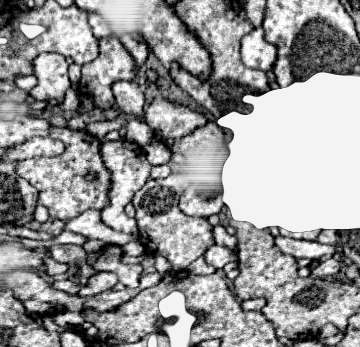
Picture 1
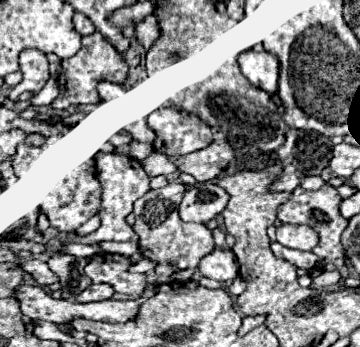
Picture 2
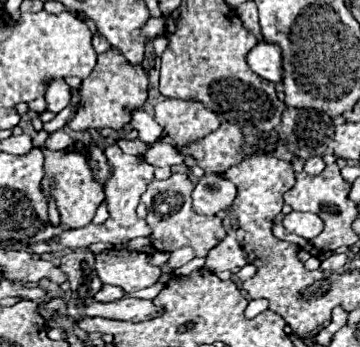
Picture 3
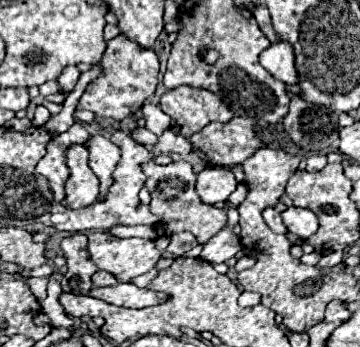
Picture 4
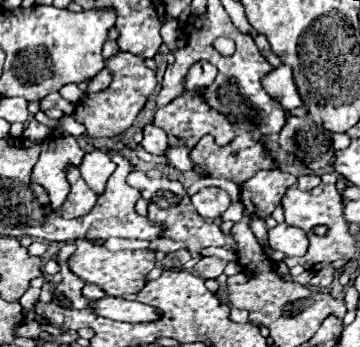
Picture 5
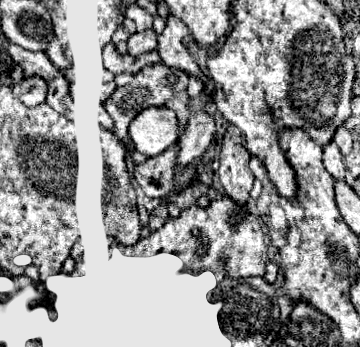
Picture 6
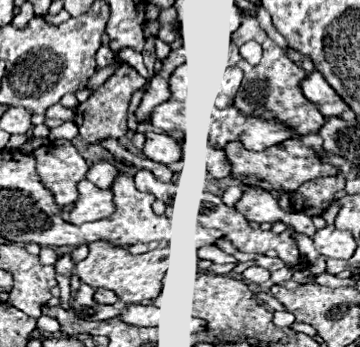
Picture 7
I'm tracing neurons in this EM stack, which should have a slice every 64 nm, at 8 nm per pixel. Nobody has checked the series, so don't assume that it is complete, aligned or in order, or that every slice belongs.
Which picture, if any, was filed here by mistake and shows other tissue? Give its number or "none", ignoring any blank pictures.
6

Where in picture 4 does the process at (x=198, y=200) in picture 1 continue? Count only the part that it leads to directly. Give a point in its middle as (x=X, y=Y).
(x=216, y=184)

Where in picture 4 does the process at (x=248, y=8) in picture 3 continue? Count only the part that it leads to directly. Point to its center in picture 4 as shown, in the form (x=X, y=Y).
(x=262, y=17)

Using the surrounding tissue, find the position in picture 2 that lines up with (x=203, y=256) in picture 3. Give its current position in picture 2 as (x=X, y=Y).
(x=196, y=262)

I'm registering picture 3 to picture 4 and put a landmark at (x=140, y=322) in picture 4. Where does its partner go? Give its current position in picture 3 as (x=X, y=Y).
(x=150, y=333)

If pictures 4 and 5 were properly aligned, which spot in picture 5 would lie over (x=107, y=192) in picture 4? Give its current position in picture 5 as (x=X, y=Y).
(x=97, y=207)

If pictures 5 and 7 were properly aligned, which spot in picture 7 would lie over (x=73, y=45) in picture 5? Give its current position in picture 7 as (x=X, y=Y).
(x=66, y=54)

